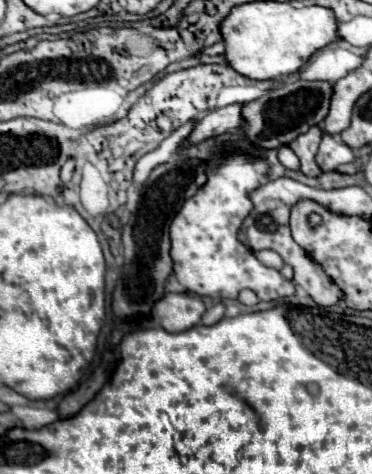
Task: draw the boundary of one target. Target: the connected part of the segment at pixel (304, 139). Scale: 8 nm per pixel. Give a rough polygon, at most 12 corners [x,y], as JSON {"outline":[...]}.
{"outline":[[312,126],[290,148],[306,176],[320,176],[314,162],[322,130]]}

